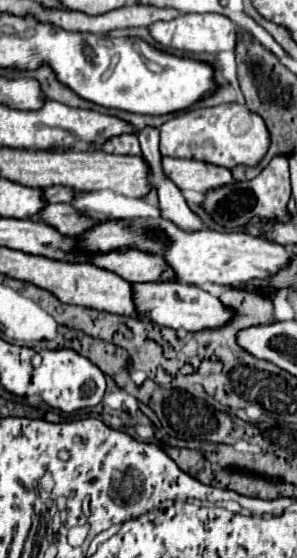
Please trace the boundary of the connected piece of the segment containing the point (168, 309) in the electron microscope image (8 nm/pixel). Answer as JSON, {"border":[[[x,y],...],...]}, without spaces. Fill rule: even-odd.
{"border":[[[134,282],[134,306],[138,306],[138,318],[146,318],[154,324],[174,330],[198,332],[204,328],[220,328],[232,320],[234,310],[226,308],[216,296],[204,292],[198,286],[182,282]]]}

